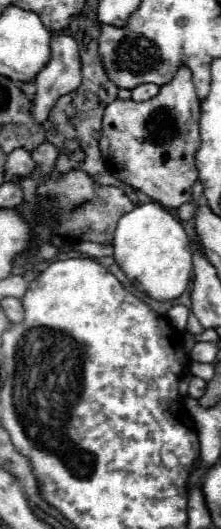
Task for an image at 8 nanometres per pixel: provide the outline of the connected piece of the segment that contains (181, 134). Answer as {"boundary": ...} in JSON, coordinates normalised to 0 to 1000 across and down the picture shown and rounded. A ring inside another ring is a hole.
{"boundary":[[[819,125],[792,136],[792,144],[756,159],[738,159],[719,166],[719,178],[692,181],[683,189],[611,193],[529,185],[475,204],[448,261],[448,284],[475,302],[475,314],[529,340],[602,352],[611,359],[638,359],[683,378],[719,382],[765,397],[810,393],[819,386],[864,378],[873,348],[891,344],[891,318],[882,318],[891,280],[900,280],[900,185],[864,155],[864,132],[846,125]]]}

